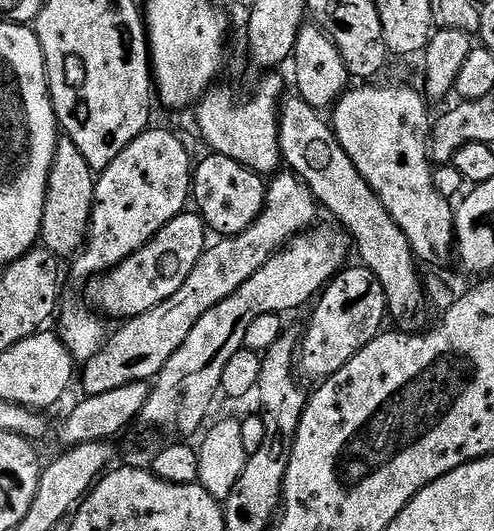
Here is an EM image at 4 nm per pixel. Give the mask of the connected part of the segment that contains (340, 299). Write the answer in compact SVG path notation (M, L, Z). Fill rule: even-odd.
M349 265L338 271L316 300L317 308L309 319L309 328L306 329L305 336L302 334L299 339L299 354L295 367L302 376L305 374L307 378L317 379L316 381L328 379L329 376L339 373L339 369L343 369L343 365L354 359L372 339L382 334L384 327L381 326L387 323L383 285L379 285L379 277L375 277L375 273L371 273L369 267L356 266Z

